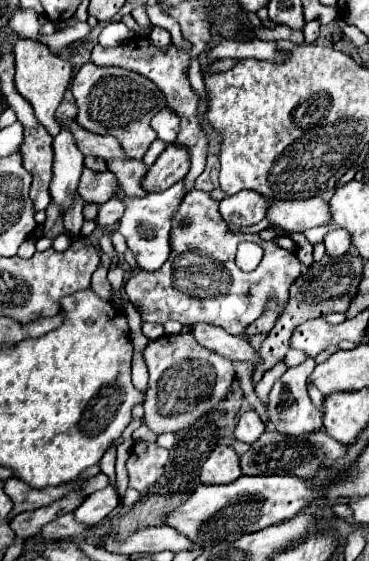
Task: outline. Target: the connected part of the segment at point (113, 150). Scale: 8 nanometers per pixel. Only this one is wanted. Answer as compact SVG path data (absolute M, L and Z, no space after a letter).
M68 122L68 126L70 126L70 130L74 130L74 136L78 138L78 148L82 150L84 156L94 156L94 158L104 158L104 160L128 158L124 148L120 146L118 138L92 134L92 132L84 130L82 126L78 126L76 122Z

